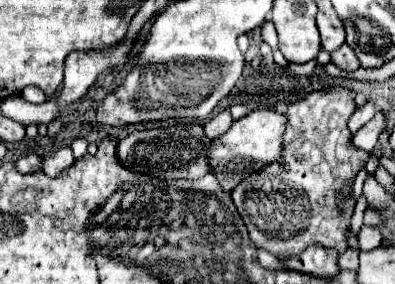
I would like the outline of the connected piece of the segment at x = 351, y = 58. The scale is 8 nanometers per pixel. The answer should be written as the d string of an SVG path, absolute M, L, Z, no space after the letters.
M343 45L343 47L339 47L337 51L333 51L333 53L331 53L331 61L333 61L337 67L347 69L347 71L355 71L355 69L361 67L357 55L353 53L353 49L351 49L349 45Z

